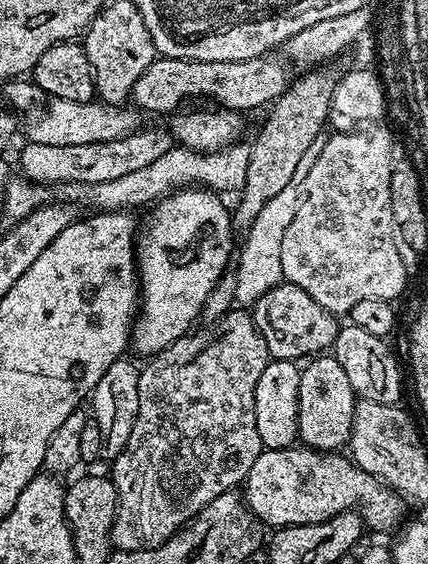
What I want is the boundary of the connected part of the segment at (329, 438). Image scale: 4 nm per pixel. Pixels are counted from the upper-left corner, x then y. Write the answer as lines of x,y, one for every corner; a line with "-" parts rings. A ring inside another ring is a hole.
316,355
300,368
299,436
308,449
339,451
351,440
353,415
357,398
349,383
349,375
333,355

